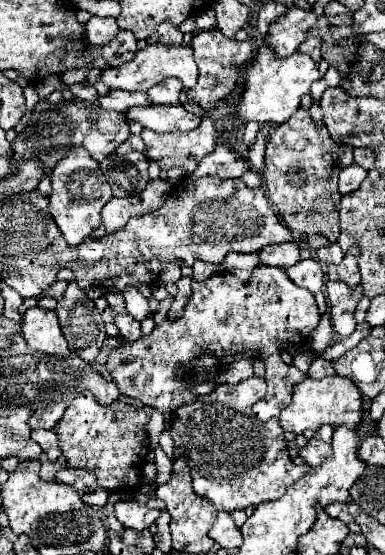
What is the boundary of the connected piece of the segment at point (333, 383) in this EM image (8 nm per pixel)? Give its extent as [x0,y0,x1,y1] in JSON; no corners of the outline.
[280,376,362,434]

